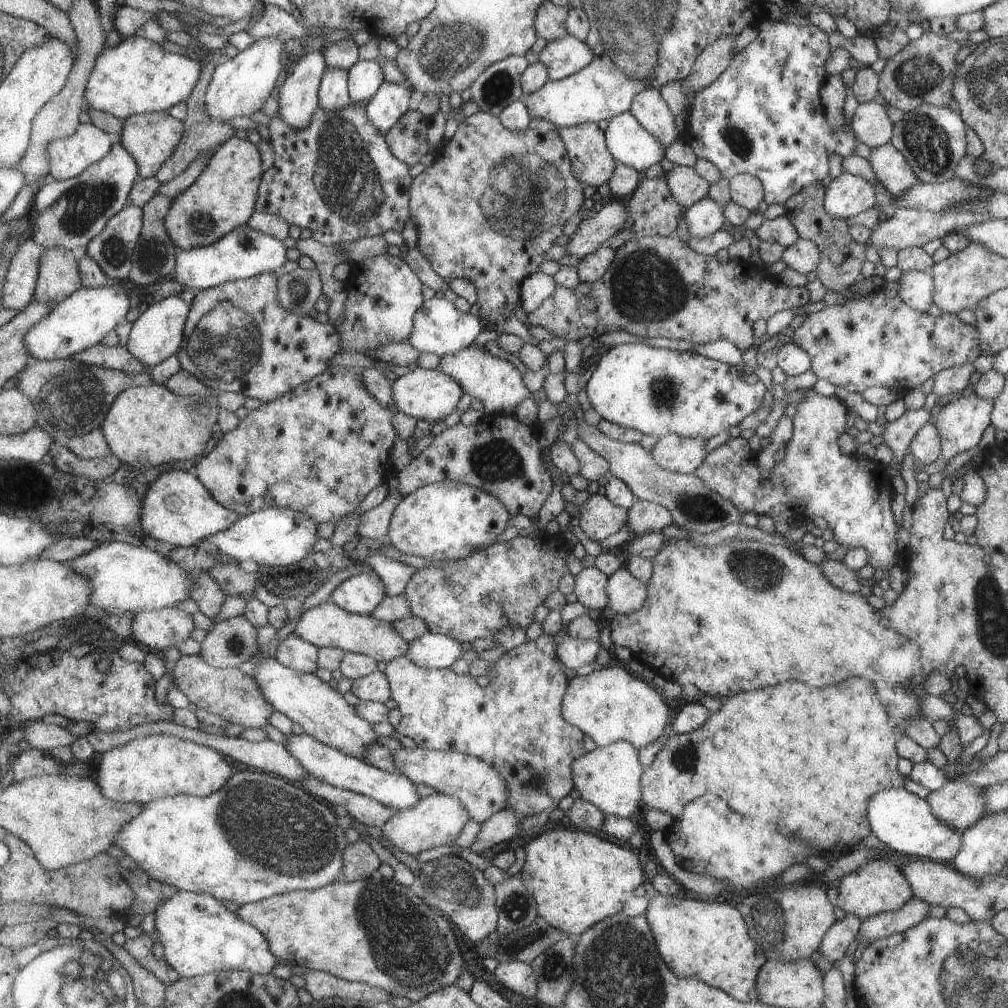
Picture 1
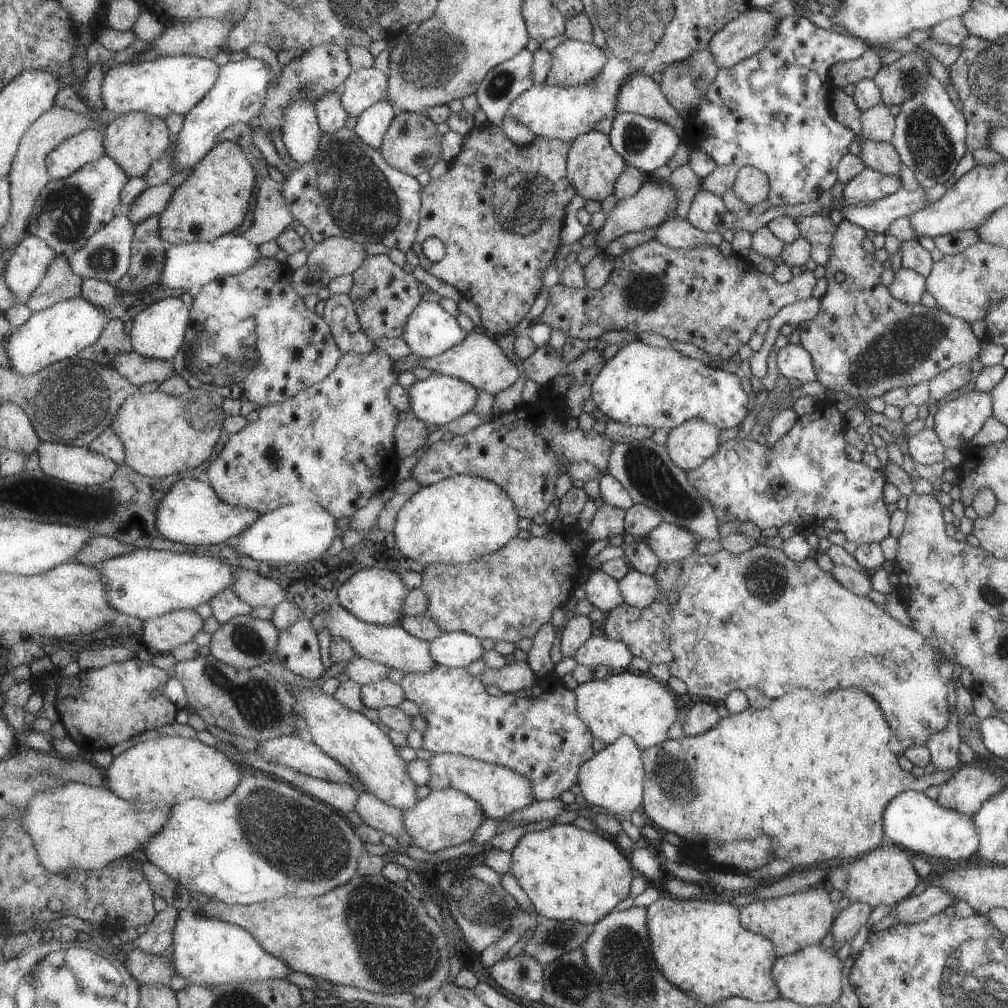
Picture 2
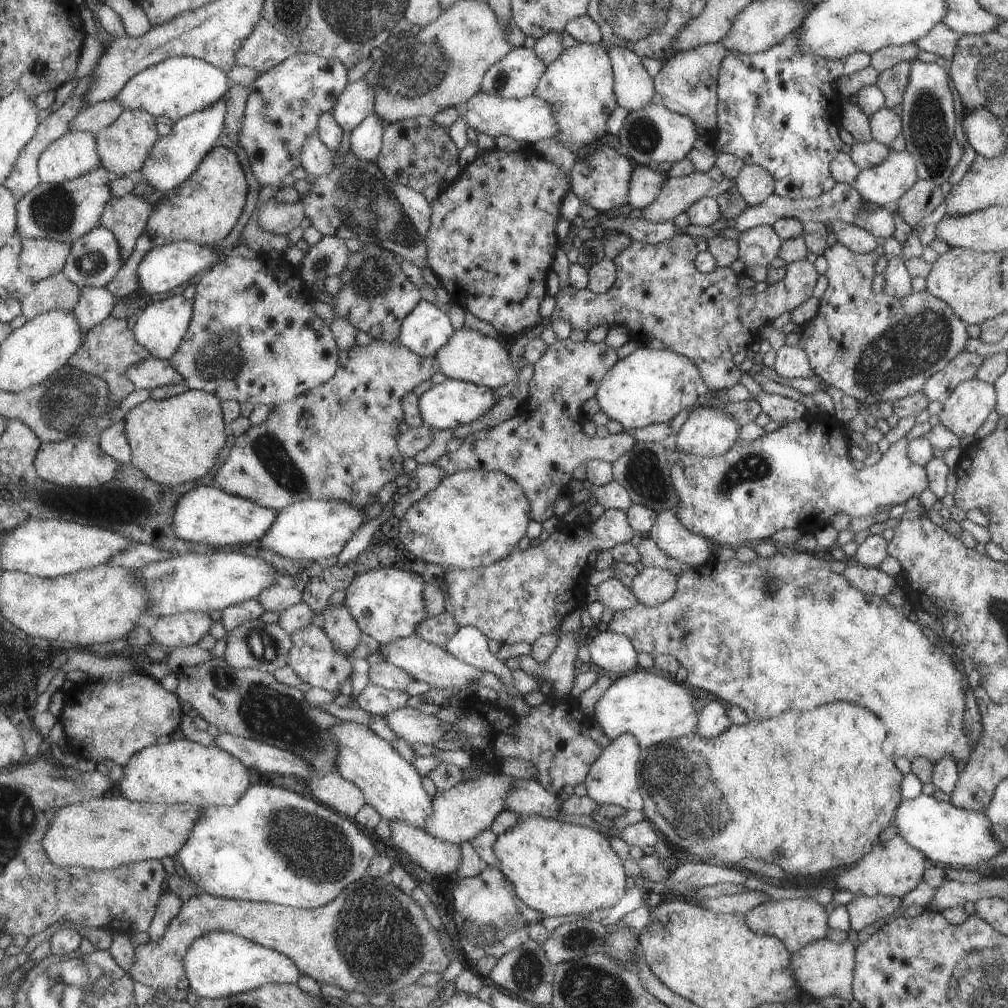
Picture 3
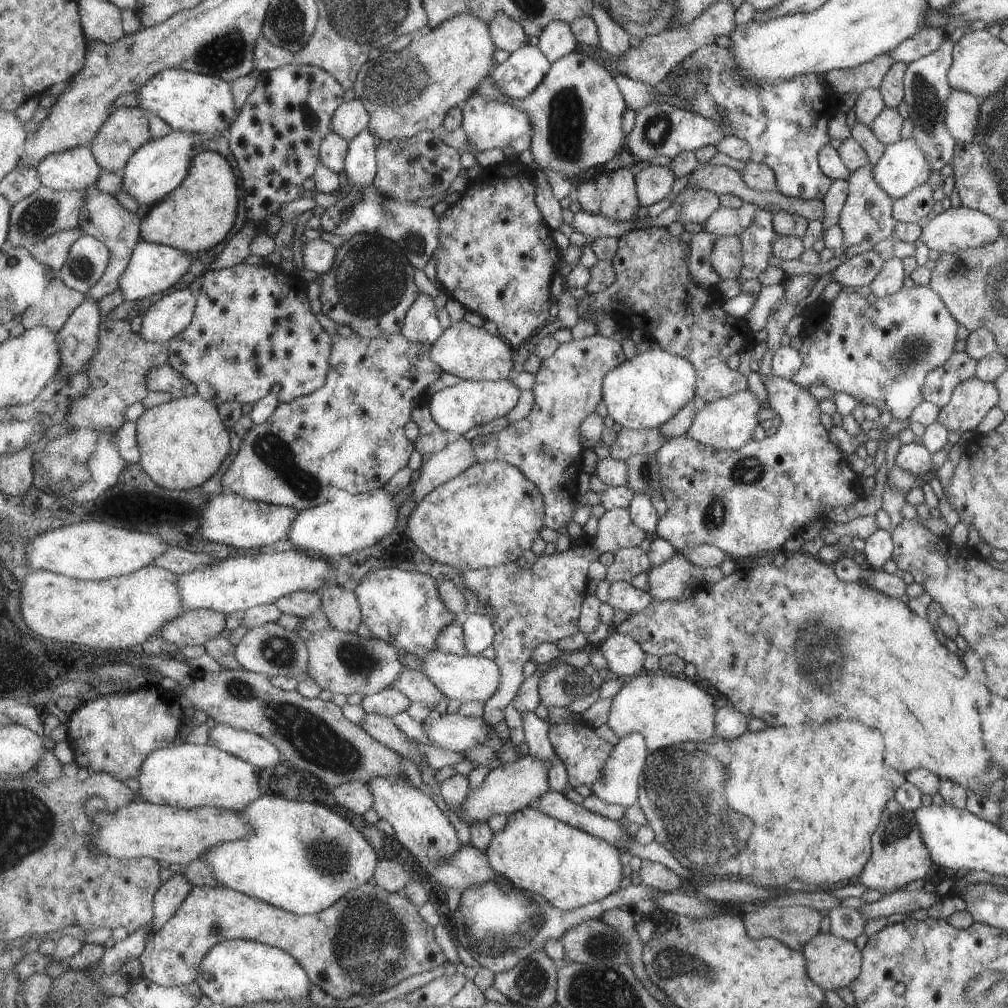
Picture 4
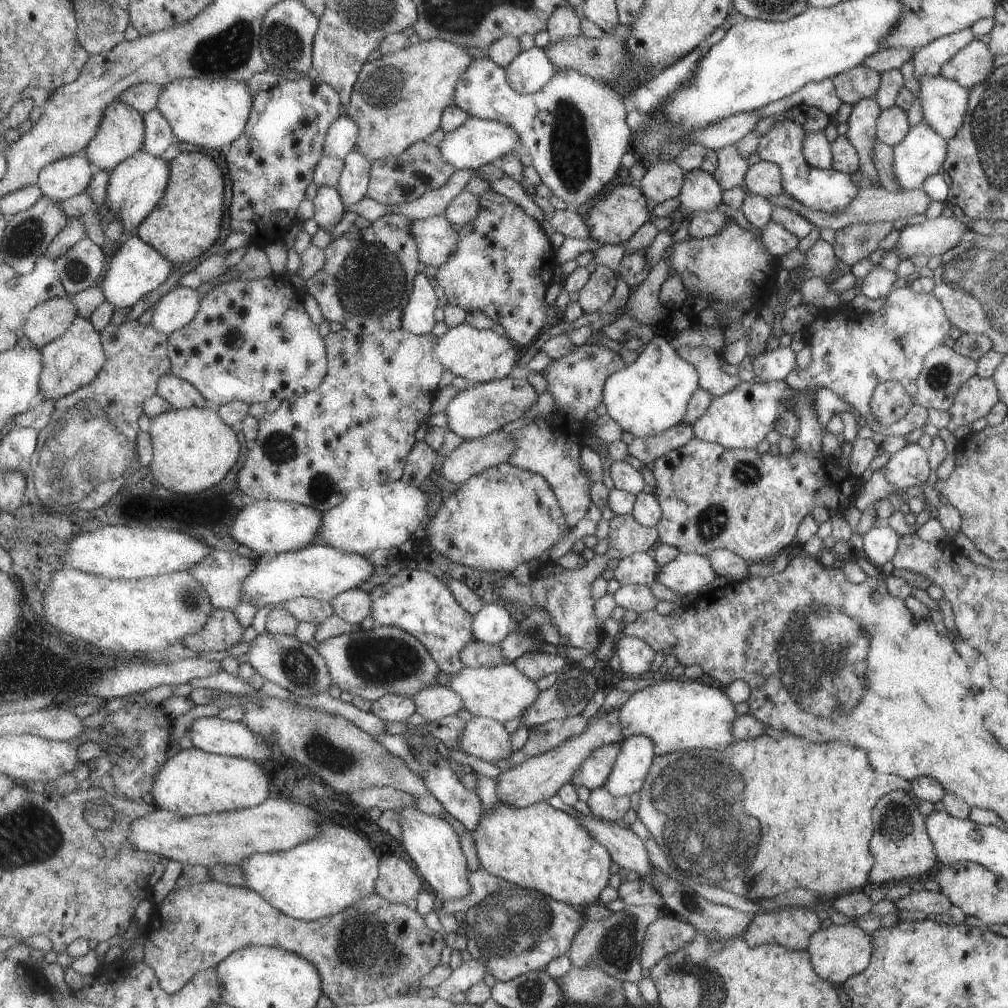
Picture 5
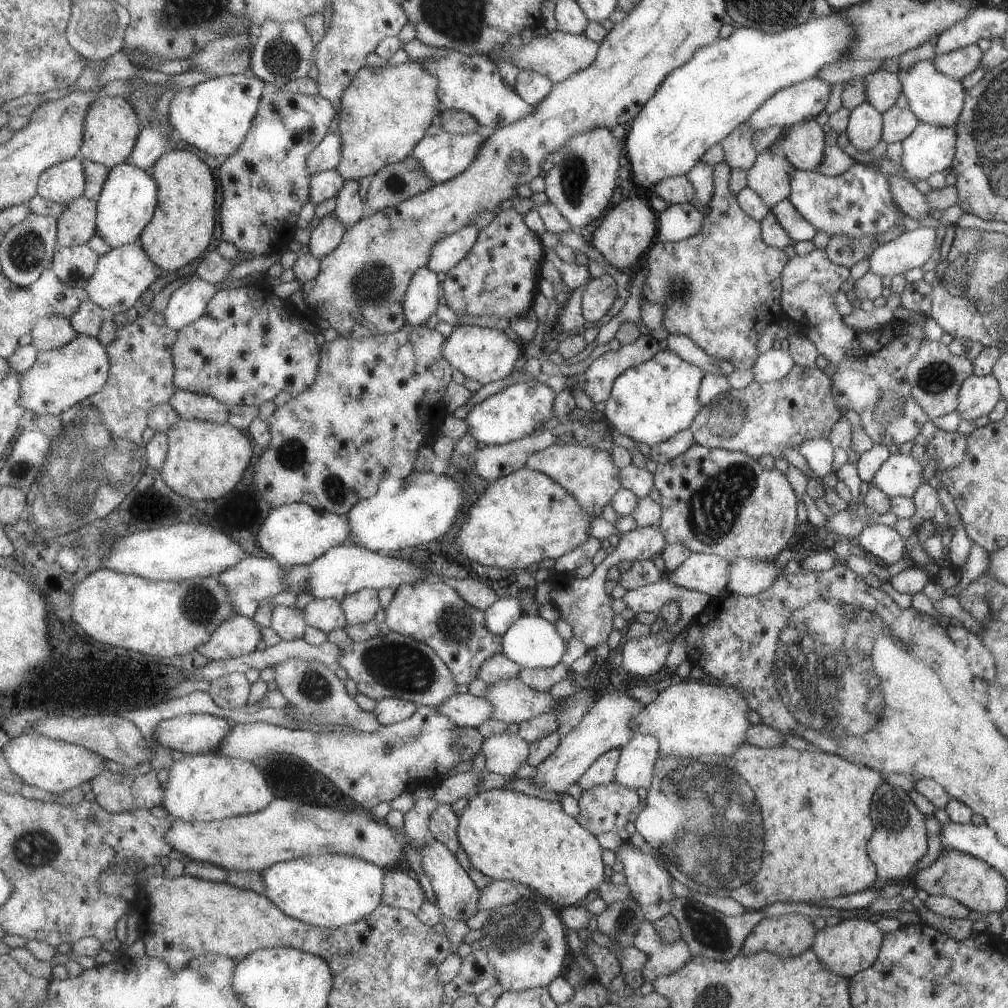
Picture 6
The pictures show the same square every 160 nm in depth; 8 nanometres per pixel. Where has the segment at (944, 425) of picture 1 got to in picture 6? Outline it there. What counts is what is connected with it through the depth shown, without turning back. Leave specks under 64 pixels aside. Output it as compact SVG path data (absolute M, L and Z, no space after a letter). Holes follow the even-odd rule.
M973 373L962 382L961 391L958 393L958 408L956 411L962 419L975 420L997 404L999 389L998 379L991 373L975 376Z

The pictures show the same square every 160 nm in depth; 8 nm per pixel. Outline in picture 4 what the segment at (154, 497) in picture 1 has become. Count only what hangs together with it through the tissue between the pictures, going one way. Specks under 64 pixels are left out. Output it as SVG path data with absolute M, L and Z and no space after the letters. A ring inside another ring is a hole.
M217 492L217 498L213 498L209 502L209 506L205 508L205 518L203 518L203 536L215 542L223 542L229 546L237 546L237 548L245 548L245 550L253 550L253 548L270 549L271 544L285 540L290 536L292 526L295 519L299 516L299 510L295 507L286 507L263 501L254 501L243 498L235 493L222 495Z

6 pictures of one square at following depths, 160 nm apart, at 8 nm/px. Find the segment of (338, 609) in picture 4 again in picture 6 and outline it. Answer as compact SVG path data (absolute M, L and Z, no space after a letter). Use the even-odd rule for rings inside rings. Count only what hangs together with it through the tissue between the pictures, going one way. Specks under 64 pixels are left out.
M364 588L350 597L344 598L344 608L349 625L363 624L373 620L379 612L379 592L377 589Z

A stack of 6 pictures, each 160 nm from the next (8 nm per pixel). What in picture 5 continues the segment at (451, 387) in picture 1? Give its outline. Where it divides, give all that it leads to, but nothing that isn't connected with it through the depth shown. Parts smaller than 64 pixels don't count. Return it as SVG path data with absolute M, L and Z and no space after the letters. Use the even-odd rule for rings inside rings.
M505 377L501 380L489 381L478 387L470 387L453 397L445 410L447 429L470 439L482 439L491 433L501 431L509 422L521 418L539 398L540 392L529 382L529 379Z

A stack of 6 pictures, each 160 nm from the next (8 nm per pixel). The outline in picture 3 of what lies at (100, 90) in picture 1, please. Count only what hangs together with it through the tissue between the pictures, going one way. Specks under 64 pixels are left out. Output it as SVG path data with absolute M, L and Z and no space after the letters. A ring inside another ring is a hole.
M173 57L137 74L117 98L126 109L143 109L177 122L191 113L209 109L228 94L230 85L226 72L211 63L193 57Z

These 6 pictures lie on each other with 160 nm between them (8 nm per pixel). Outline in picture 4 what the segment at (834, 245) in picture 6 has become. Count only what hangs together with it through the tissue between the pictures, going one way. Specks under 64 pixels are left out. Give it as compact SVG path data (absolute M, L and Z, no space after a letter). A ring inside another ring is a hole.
M928 183L916 186L903 198L895 199L891 216L895 222L916 222L933 208L933 193Z

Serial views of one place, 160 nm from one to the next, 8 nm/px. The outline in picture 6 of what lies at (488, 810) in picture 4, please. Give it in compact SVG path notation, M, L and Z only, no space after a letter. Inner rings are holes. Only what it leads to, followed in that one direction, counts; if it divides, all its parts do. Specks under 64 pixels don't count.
M613 691L604 694L591 707L590 713L567 736L561 738L560 745L539 764L531 778L536 786L557 794L566 793L567 788L578 784L579 779L611 749L620 749L636 733L631 730L631 720L644 708L626 691Z

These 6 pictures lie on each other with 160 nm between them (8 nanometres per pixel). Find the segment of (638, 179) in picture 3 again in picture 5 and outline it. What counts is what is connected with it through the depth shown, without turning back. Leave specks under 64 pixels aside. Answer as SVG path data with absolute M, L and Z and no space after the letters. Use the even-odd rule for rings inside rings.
M665 161L645 168L639 188L653 206L678 196L684 173L673 161Z

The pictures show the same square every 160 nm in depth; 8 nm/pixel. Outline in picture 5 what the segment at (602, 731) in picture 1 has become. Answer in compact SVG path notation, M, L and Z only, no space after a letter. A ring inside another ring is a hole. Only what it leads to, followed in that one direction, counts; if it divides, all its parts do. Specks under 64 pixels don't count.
M659 680L655 685L635 691L619 707L620 730L623 739L631 735L643 735L654 743L654 754L669 754L689 749L713 749L719 752L733 744L732 723L737 714L729 698L715 686L699 684L699 681Z

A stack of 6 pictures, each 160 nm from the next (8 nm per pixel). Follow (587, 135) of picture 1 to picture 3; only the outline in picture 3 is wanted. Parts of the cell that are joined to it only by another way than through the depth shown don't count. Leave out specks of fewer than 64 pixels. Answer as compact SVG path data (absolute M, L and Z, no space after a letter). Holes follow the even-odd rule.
M601 146L599 150L595 150L593 154L579 160L574 166L570 174L572 191L579 196L584 204L589 204L603 214L607 210L619 208L628 202L629 182L633 170L631 162L621 151L617 152Z

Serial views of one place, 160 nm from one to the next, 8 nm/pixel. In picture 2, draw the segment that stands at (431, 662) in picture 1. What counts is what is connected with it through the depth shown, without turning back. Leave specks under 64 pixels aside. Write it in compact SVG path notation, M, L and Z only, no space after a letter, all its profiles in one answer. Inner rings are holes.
M466 632L443 633L430 642L430 651L439 665L454 669L465 668L483 656L483 642Z

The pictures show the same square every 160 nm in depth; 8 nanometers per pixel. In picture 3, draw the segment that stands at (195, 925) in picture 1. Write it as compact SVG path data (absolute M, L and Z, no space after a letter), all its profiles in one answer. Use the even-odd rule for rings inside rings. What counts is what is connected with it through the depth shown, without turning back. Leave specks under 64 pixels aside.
M229 931L198 938L186 954L186 973L191 990L208 999L246 993L271 983L296 985L302 976L302 970L285 953Z

